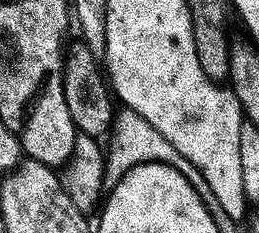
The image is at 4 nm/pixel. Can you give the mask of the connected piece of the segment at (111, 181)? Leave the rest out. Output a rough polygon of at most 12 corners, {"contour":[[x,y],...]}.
{"contour":[[116,113],[106,189],[141,165],[165,164],[220,211],[205,176],[139,113]]}

